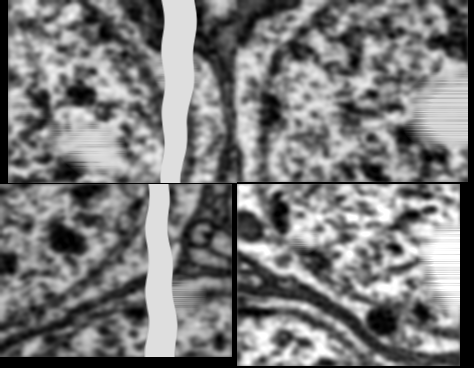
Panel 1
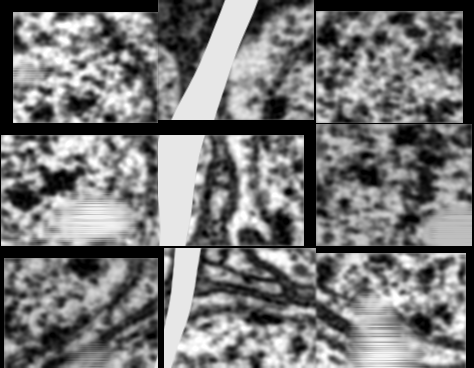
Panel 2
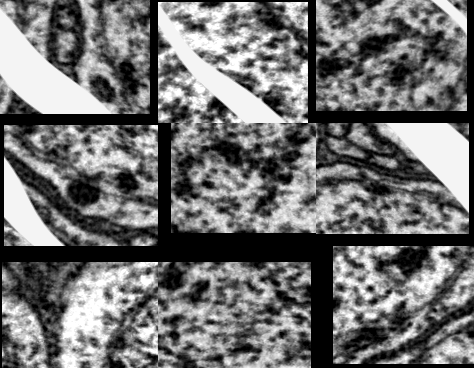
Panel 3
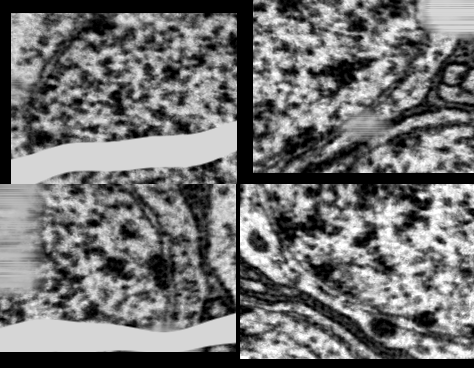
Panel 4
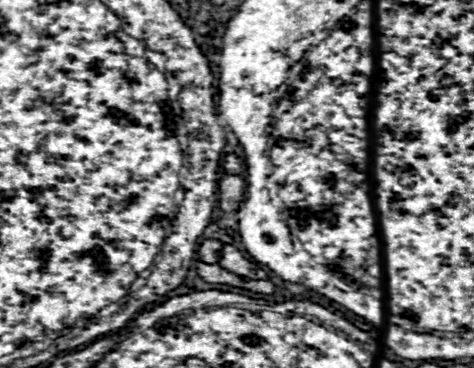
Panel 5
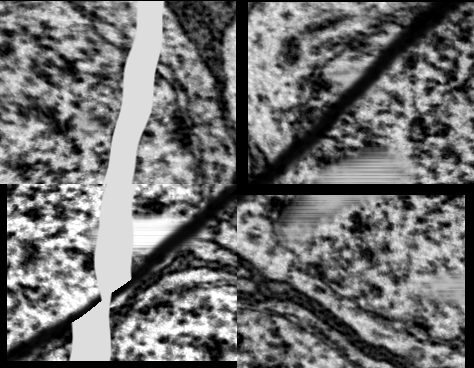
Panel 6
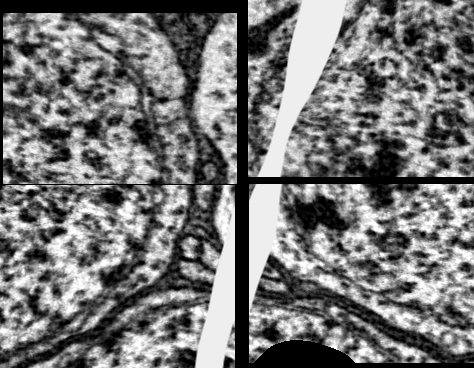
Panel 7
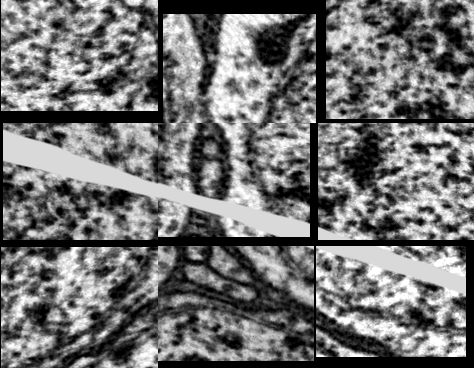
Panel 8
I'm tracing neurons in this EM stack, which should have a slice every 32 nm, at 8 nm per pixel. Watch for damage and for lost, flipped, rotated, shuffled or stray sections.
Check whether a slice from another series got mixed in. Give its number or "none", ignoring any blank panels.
none

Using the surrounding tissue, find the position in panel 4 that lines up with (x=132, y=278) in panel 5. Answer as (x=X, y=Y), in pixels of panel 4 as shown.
(x=375, y=95)

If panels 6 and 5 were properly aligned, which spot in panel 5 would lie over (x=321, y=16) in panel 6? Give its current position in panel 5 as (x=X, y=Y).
(x=314, y=3)

